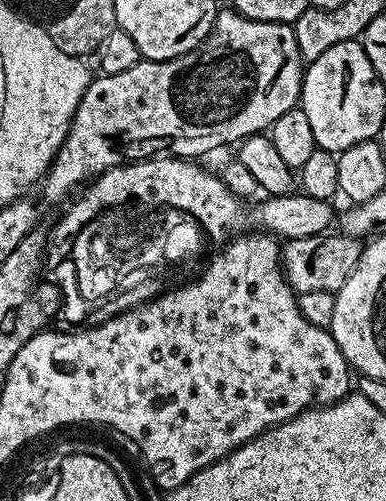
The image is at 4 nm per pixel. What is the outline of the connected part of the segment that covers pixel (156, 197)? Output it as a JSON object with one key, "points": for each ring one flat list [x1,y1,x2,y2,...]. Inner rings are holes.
{"points":[[153,156,145,160,136,162,127,162,120,166,111,166,103,174,97,175,85,187,86,191,71,204,66,210,66,215,58,222,58,230,63,236,73,236,80,228,80,224,88,223,96,212,104,208,111,207,112,204,128,204,129,202,151,202,152,204,171,204,182,206,183,208,192,208,194,216,203,224,208,224,216,239,221,239,225,230,234,230,230,232,242,232,247,229,246,210,242,207,242,202,217,178,214,174,209,174,206,170,198,167,199,163,194,160,178,158,175,156]]}

